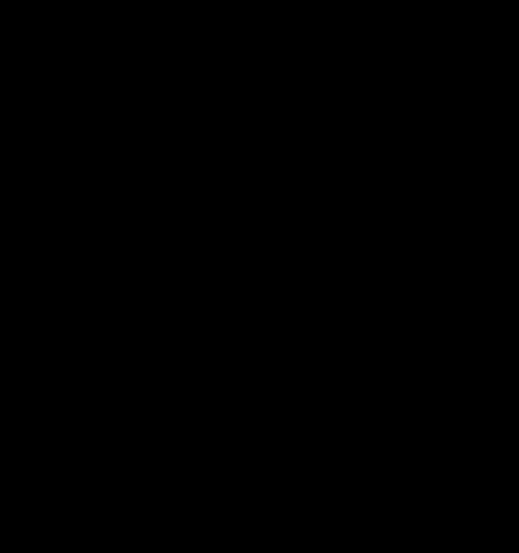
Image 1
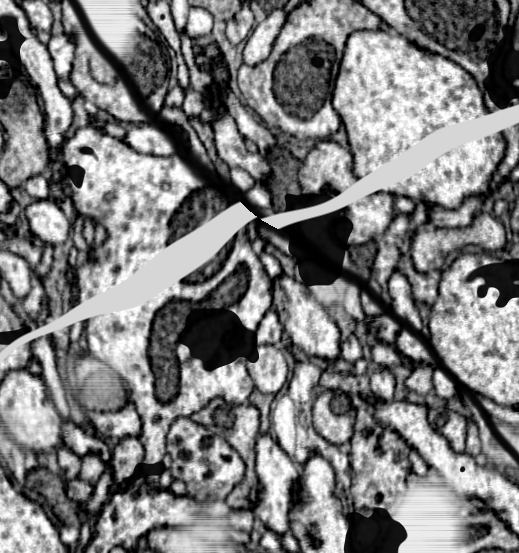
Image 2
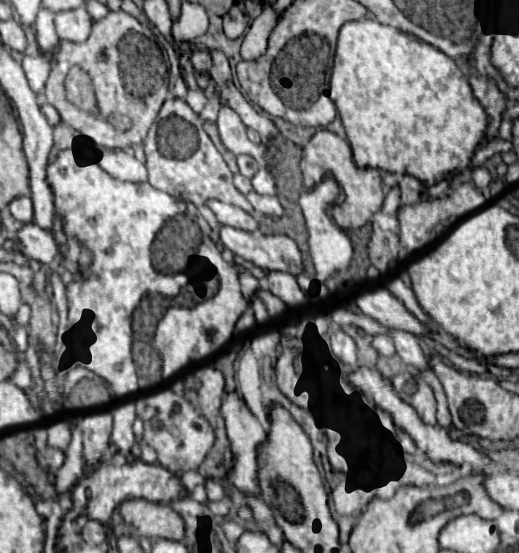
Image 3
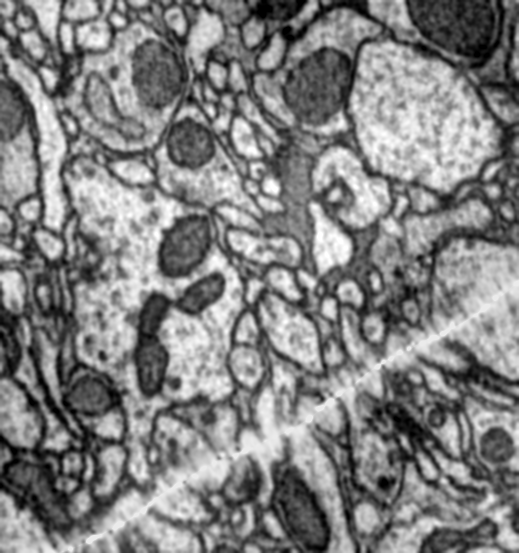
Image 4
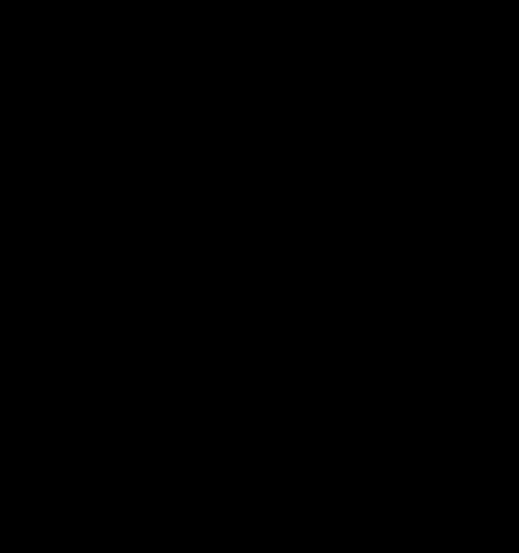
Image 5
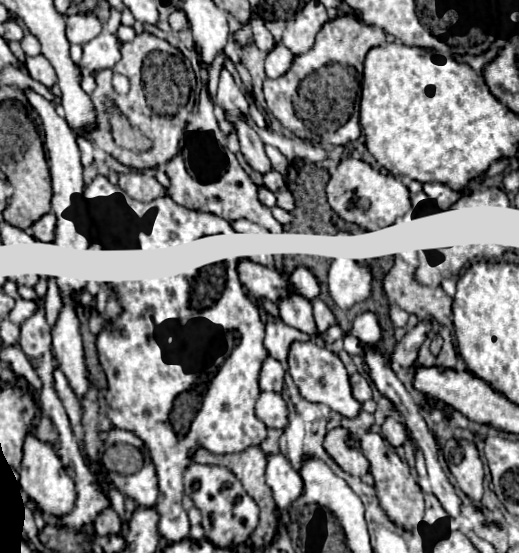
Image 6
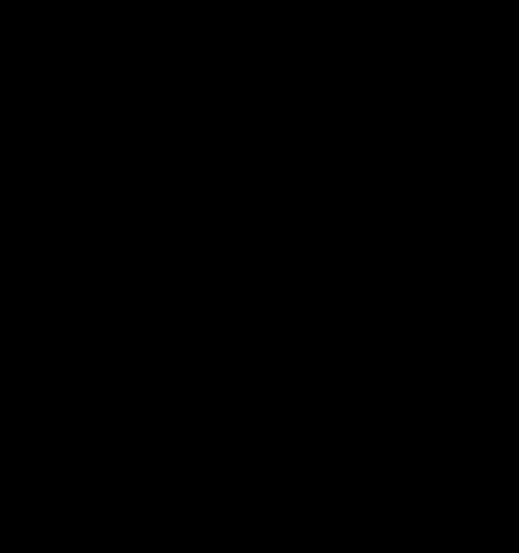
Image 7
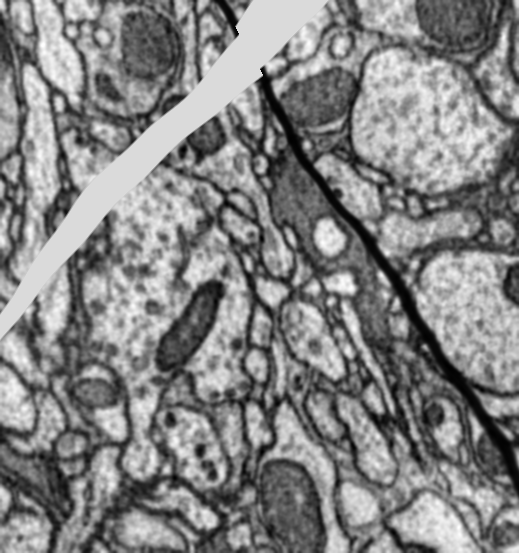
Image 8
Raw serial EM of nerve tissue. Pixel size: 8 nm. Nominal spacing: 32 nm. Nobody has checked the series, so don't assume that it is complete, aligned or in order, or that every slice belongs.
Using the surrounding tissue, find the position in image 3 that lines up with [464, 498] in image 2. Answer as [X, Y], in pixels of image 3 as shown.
[439, 468]

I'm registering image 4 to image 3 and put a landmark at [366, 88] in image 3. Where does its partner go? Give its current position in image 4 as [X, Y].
[382, 105]

